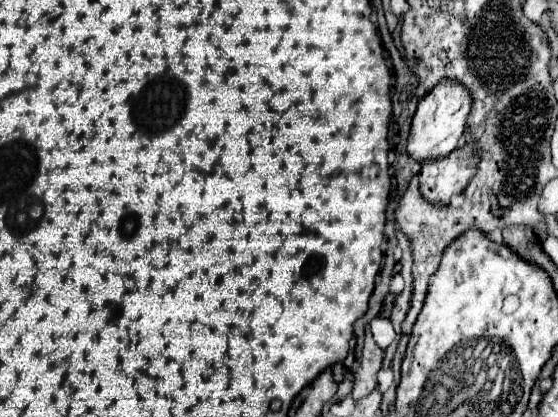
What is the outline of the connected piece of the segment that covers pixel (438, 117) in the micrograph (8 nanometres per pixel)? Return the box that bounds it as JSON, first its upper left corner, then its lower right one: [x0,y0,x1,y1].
[407,79,473,163]

